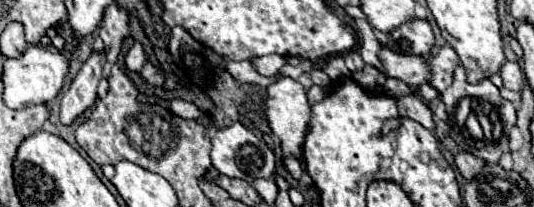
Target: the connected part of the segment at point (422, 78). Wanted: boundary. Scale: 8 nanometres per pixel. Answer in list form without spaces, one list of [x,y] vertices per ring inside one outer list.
[[[390,49],[380,51],[380,73],[386,77],[394,77],[404,81],[406,85],[414,87],[420,83],[428,83],[428,55],[422,57],[404,57],[398,53],[392,53]]]

